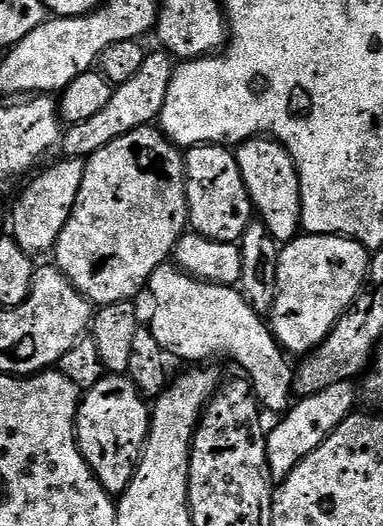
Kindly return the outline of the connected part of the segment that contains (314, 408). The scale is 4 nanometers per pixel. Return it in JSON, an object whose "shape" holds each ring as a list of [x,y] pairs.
{"shape":[[[349,380],[337,382],[321,390],[321,394],[304,396],[292,403],[289,411],[280,419],[284,420],[272,432],[270,429],[266,433],[267,465],[271,467],[272,481],[284,480],[301,461],[313,454],[313,450],[317,450],[317,446],[321,446],[321,442],[325,442],[333,430],[337,430],[337,426],[341,426],[343,419],[356,411],[354,387],[356,385]]]}

